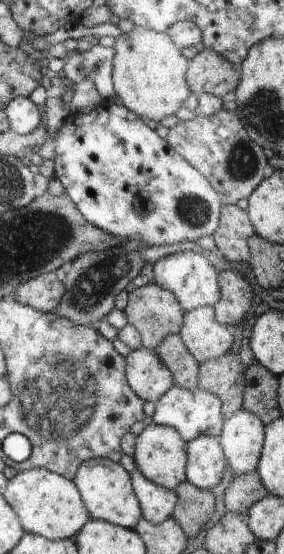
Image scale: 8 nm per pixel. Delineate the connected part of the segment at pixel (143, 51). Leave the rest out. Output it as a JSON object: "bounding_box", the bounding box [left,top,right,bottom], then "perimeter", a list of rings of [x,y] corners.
{"bounding_box":[112,26,191,125],"perimeter":[[[136,26],[133,31],[121,32],[115,38],[112,47],[115,49],[112,71],[113,87],[123,106],[153,125],[158,124],[161,119],[169,117],[169,115],[174,115],[181,107],[184,107],[183,101],[191,94],[185,77],[188,59],[181,55],[180,49],[175,47],[167,32],[158,32],[144,26]]]}

